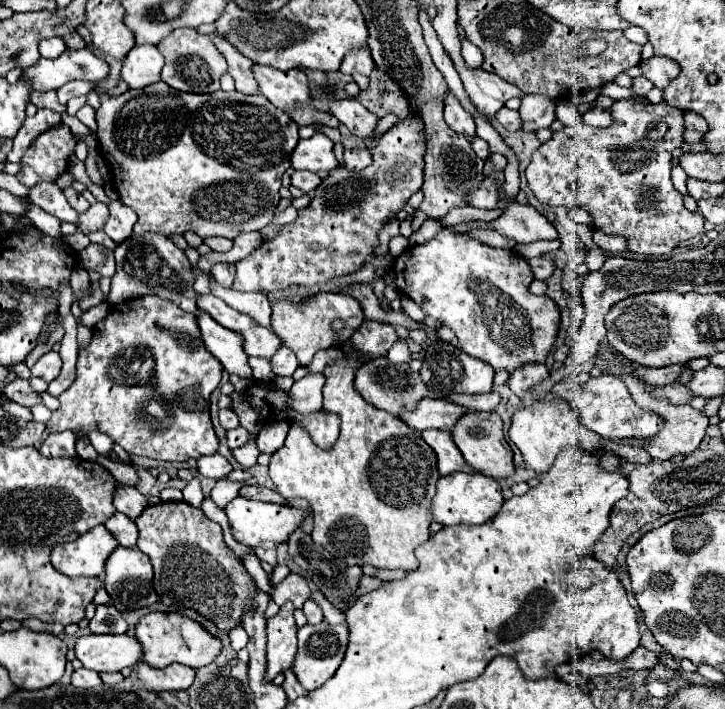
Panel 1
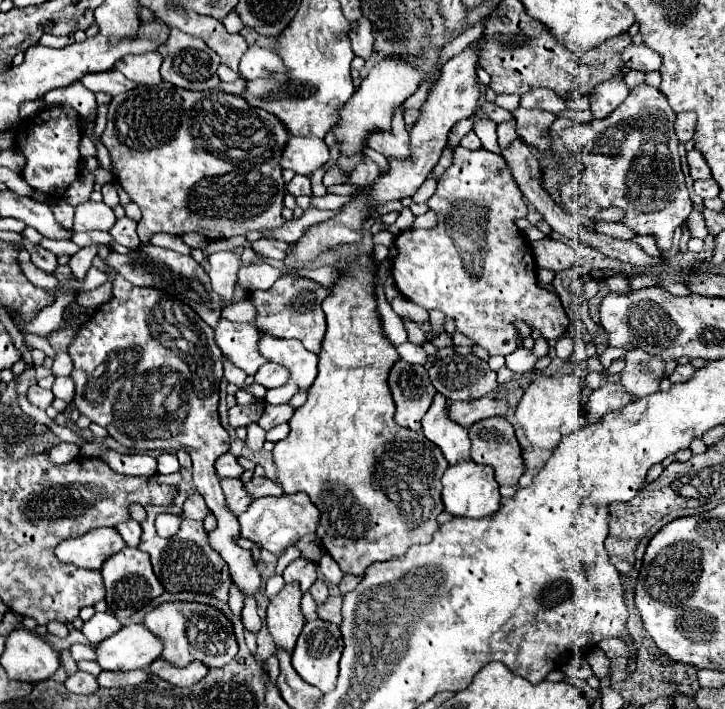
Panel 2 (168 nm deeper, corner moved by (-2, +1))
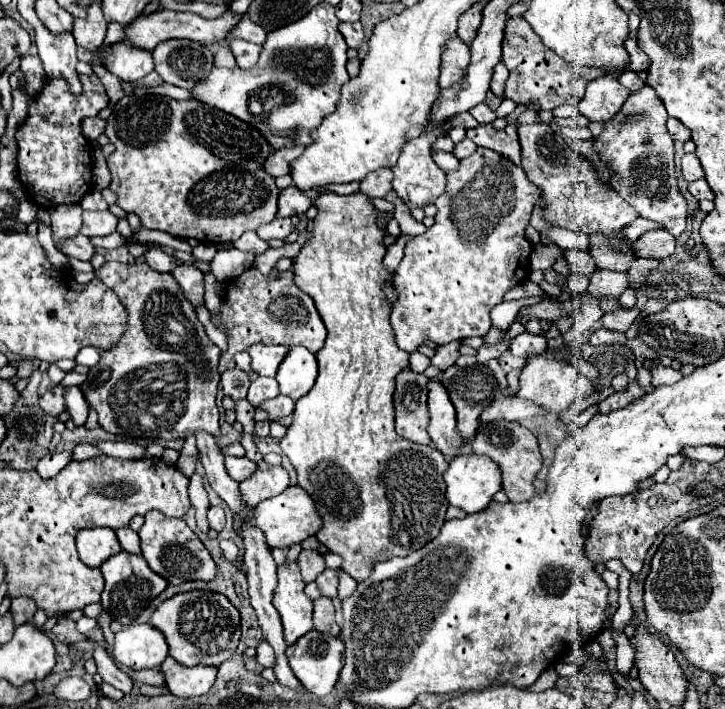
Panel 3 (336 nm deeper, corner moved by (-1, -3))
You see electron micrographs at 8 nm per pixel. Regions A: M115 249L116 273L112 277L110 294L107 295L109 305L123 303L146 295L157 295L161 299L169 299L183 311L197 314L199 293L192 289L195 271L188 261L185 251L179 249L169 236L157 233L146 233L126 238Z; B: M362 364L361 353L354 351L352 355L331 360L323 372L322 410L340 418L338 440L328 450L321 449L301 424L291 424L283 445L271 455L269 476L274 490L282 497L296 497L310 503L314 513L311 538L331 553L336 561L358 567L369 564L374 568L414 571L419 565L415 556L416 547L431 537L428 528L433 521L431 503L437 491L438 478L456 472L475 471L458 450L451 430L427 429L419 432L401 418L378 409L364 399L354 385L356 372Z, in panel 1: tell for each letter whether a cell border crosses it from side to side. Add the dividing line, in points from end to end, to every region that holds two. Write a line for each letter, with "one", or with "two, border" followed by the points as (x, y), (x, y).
A: one
B: two, border (420, 432), (419, 435), (435, 453), (437, 470), (440, 475)

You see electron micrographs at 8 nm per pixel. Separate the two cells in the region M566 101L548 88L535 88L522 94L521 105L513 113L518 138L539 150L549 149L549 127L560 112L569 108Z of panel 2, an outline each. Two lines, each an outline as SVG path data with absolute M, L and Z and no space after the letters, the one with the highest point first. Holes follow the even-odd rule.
M535 88L522 94L520 106L528 109L538 108L559 115L560 112L569 108L566 101L566 99L560 98L554 90Z
M521 106L516 108L513 114L518 138L539 150L549 149L551 142L549 127L559 115L538 108L528 109Z

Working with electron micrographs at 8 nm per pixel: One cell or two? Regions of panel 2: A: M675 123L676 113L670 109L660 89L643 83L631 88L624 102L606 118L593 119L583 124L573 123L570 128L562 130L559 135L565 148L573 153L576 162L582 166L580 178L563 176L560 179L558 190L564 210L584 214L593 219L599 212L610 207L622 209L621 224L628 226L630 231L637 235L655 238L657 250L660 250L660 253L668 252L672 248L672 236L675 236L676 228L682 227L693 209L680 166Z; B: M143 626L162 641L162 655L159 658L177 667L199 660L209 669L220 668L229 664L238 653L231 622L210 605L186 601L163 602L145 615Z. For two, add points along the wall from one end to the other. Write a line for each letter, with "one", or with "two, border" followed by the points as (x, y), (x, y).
A: one
B: one

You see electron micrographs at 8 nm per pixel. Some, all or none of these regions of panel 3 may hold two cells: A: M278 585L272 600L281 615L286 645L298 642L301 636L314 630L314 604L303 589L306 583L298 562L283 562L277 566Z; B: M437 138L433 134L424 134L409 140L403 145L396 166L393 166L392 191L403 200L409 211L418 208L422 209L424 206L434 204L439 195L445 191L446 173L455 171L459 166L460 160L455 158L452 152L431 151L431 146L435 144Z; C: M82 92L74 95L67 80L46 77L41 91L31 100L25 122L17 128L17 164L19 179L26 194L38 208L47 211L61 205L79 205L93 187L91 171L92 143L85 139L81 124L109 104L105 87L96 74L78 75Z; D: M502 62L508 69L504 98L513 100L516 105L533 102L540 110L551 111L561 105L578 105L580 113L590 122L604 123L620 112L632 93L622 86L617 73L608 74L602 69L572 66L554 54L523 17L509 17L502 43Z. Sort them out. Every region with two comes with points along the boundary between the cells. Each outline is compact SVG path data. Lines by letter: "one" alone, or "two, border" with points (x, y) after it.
A: one
B: two, border (431, 151), (432, 160), (445, 173)
C: one
D: two, border (605, 73), (592, 79), (586, 85), (578, 104)

